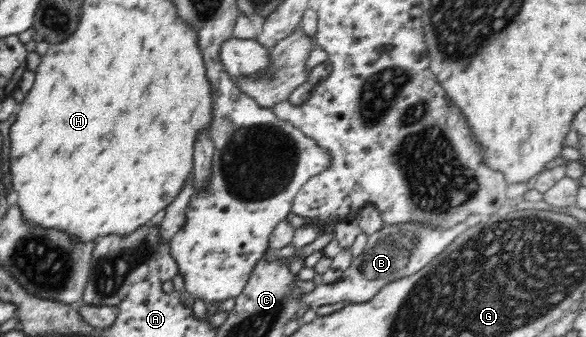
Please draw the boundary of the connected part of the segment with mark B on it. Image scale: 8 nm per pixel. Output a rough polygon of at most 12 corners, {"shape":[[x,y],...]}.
{"shape":[[384,225],[336,284],[303,308],[370,302],[419,273],[466,230]]}

